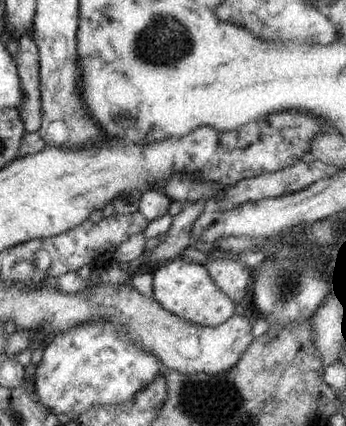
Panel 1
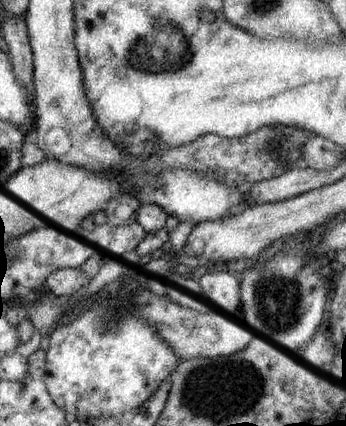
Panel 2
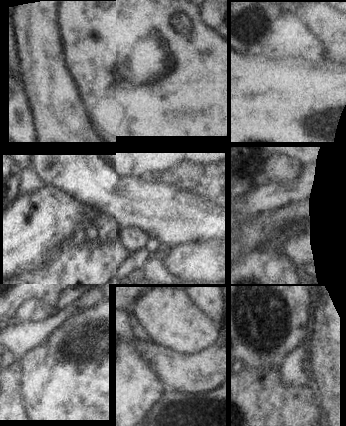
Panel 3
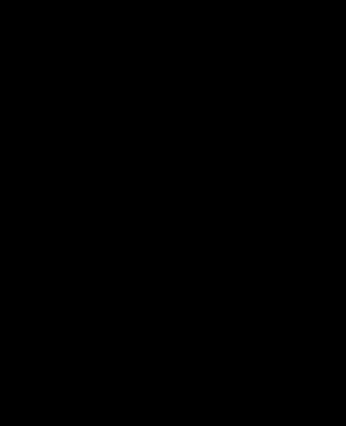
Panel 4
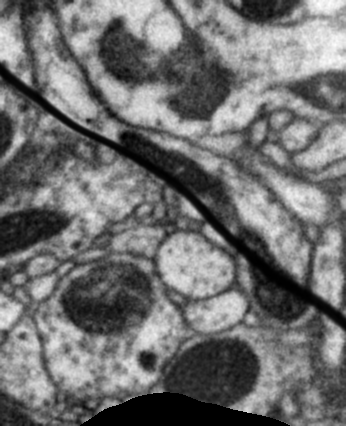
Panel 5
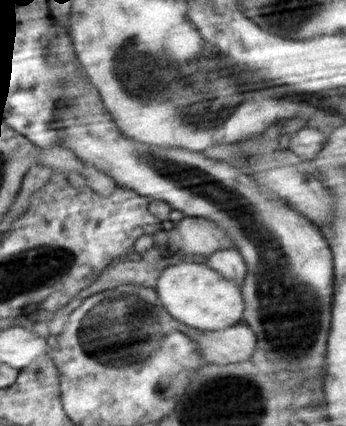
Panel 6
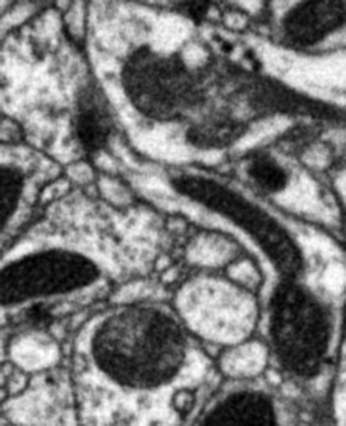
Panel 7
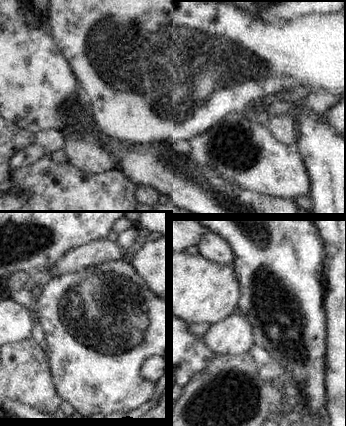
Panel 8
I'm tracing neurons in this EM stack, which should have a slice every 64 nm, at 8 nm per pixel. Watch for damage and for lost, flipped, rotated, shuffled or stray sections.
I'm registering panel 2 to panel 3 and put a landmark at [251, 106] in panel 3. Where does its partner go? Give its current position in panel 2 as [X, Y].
[274, 90]

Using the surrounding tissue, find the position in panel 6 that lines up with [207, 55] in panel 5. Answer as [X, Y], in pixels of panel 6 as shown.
[223, 62]

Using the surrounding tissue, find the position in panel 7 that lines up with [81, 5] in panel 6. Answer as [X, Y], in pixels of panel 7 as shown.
[94, 19]

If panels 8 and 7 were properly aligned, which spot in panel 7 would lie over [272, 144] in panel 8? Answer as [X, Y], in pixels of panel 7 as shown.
[301, 170]

